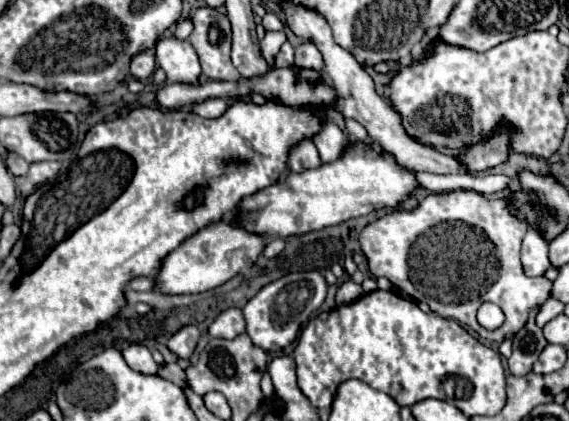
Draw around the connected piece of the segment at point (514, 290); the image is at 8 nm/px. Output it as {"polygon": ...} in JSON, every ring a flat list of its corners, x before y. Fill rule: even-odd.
{"polygon":[[455,190,443,194,429,194,423,202,419,202,413,210,393,210,379,220,367,224,361,232,361,250,369,260,369,270,373,276,385,276,393,286,407,292,417,302,425,302,437,314,445,318,453,318,471,330,475,330,481,338,489,342,503,342,507,336,517,334,527,320,529,312,541,306,551,296,553,282,545,276,529,278,521,266,521,240,527,230,527,220,521,220,511,212,513,200,507,198,485,198,479,192],[483,302,493,302,505,312,505,324,493,332,479,326,475,314]]}

